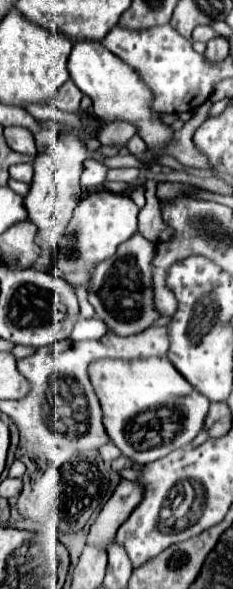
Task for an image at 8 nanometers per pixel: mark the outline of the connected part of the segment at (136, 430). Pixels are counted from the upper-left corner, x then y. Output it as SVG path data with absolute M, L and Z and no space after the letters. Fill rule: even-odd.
M106 358L106 360L92 362L88 374L102 406L102 414L104 414L102 422L110 442L120 448L122 456L130 458L136 464L148 464L152 460L164 458L176 448L190 444L204 426L206 410L210 402L202 394L198 394L198 390L194 390L194 386L190 386L186 378L182 378L182 374L178 374L178 370L172 366L168 358L146 358L146 360L108 360ZM184 386L188 388L186 394L174 394L172 388L184 388Z

